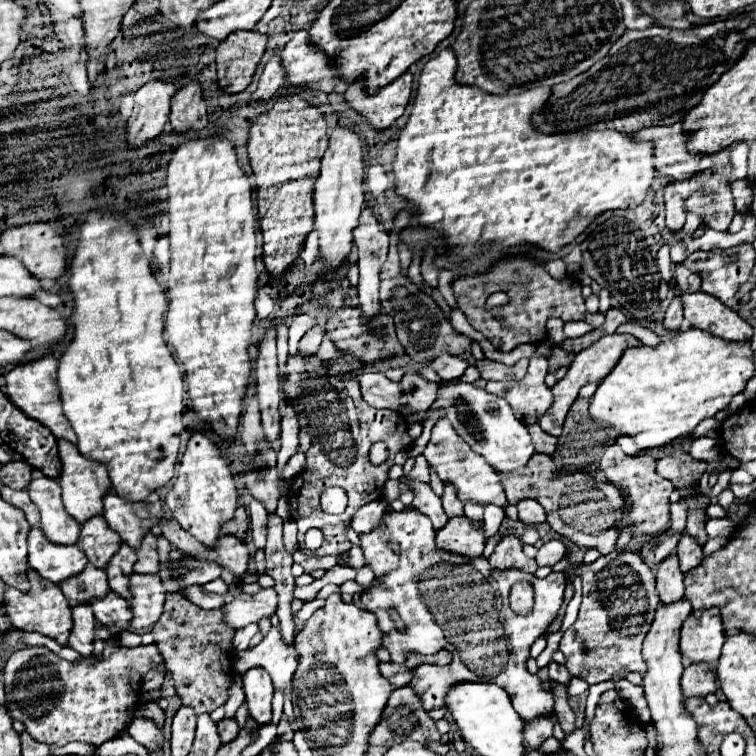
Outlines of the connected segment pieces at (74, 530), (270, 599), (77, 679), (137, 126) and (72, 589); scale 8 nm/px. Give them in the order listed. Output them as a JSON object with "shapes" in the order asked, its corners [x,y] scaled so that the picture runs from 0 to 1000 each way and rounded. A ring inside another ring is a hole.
{"shapes":[[[[45,634],[40,639],[40,660],[56,681],[56,705],[74,721],[98,721],[106,710],[106,694],[93,684],[79,660],[79,642],[69,634]]],[[[347,779],[344,784],[325,787],[315,784],[307,798],[302,798],[294,808],[299,811],[299,824],[310,832],[320,832],[331,824],[341,824],[347,816],[360,816],[368,806],[368,787],[362,779]]],[[[140,851],[135,874],[122,877],[122,872],[90,877],[61,856],[34,856],[16,864],[5,882],[13,948],[29,954],[48,980],[63,985],[106,980],[130,988],[164,970],[183,938],[188,896],[198,885],[217,880],[214,866],[206,853],[169,858],[156,851]]],[[[196,107],[180,120],[177,147],[167,163],[167,187],[175,197],[193,192],[217,173],[230,123],[233,112],[217,107]]],[[[114,747],[114,758],[93,769],[93,774],[82,774],[82,784],[95,800],[119,798],[122,792],[140,790],[146,784],[143,763],[135,753],[124,753],[124,747]]]]}

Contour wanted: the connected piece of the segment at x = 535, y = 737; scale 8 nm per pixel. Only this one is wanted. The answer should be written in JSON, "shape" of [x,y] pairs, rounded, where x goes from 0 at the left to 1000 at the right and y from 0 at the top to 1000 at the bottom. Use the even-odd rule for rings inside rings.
{"shape":[[[728,951],[722,954],[701,954],[696,956],[696,985],[704,991],[712,991],[725,975],[733,972],[733,956]]]}

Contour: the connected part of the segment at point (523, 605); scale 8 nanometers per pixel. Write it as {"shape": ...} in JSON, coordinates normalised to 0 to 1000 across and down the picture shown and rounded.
{"shape":[[[685,771],[680,774],[680,779],[675,782],[675,803],[688,811],[688,813],[696,813],[701,811],[706,800],[706,792],[704,792],[704,776],[696,774],[696,771]]]}

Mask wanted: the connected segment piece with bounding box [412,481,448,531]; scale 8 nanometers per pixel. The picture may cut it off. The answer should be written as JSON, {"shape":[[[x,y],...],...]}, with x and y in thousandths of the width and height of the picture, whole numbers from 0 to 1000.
{"shape":[[[548,639],[548,665],[545,665],[545,671],[553,676],[553,679],[558,679],[558,681],[563,681],[569,689],[571,689],[571,694],[574,694],[574,700],[579,702],[579,700],[585,700],[590,692],[593,692],[593,684],[590,684],[590,679],[587,679],[587,673],[585,673],[585,665],[582,665],[582,660],[574,655],[574,649],[566,644],[566,642],[561,642],[561,639]]]}

